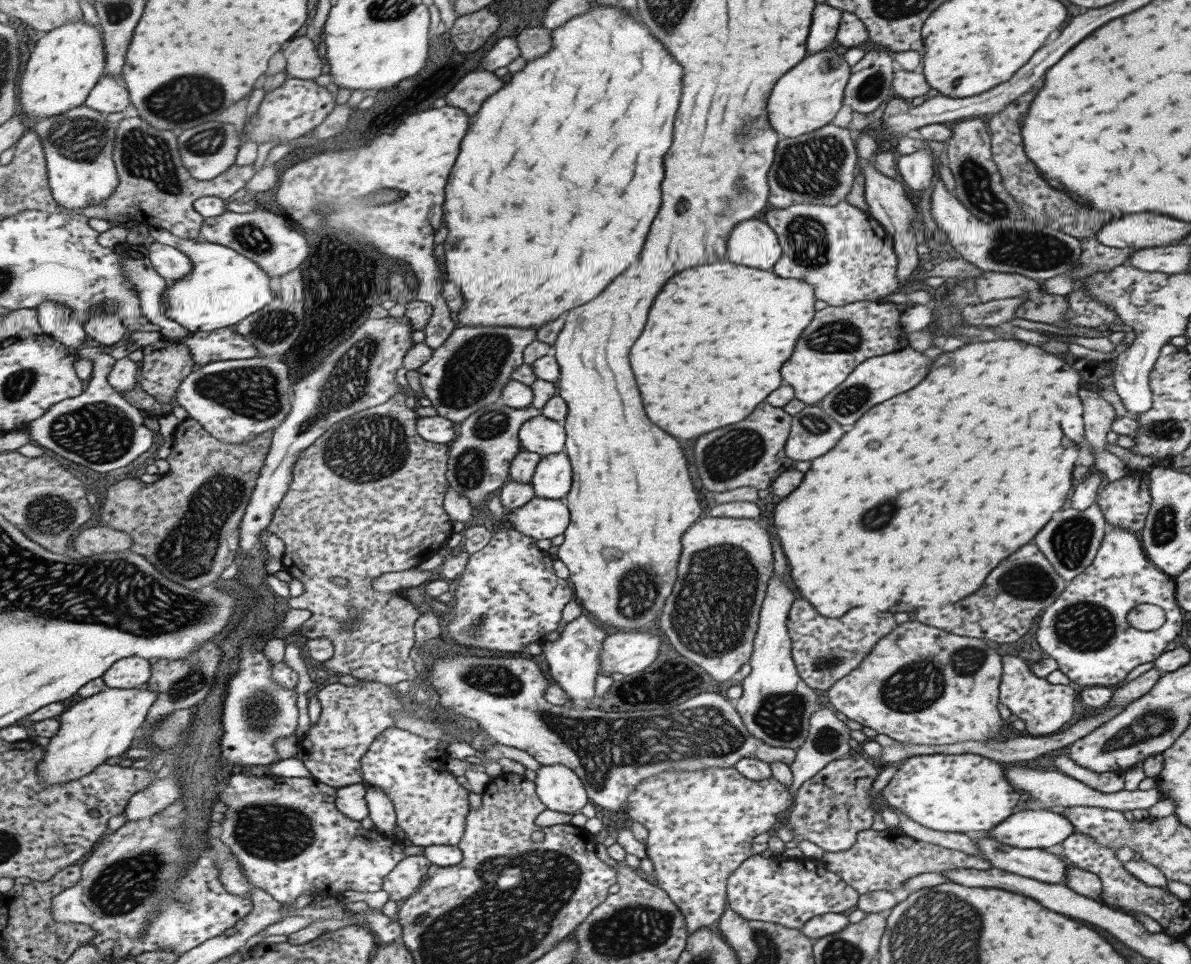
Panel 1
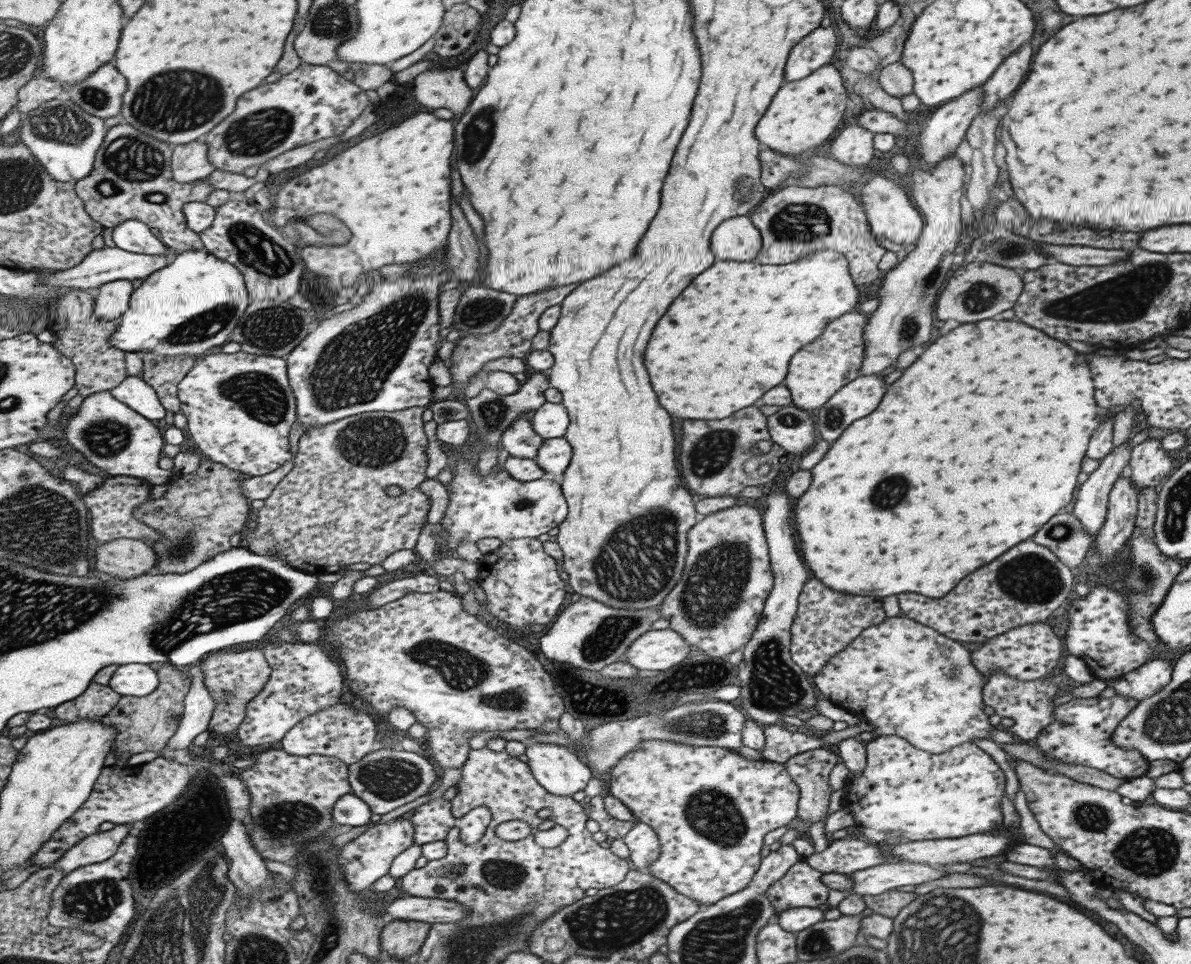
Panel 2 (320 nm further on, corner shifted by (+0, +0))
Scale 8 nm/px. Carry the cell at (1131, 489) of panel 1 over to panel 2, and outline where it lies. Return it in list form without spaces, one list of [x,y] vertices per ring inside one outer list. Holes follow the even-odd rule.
[[[1145,439],[1135,445],[1130,450],[1127,472],[1137,492],[1145,487],[1157,488],[1171,473],[1171,461],[1165,455],[1160,440]]]

